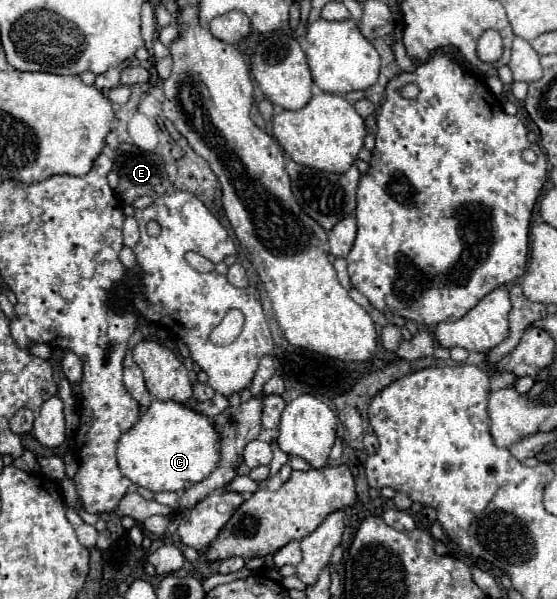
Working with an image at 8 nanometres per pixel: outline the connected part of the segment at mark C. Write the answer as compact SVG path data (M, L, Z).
M154 400L138 424L118 442L118 466L126 478L152 492L186 490L220 464L220 434L212 420L174 400Z

